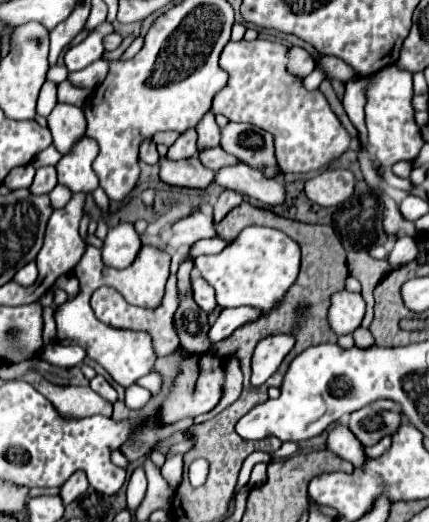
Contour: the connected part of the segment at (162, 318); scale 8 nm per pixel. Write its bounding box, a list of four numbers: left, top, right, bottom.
[92,237,226,357]

